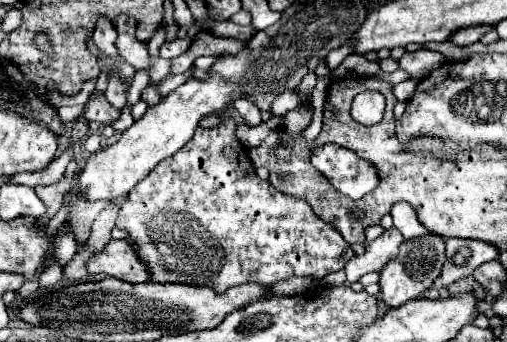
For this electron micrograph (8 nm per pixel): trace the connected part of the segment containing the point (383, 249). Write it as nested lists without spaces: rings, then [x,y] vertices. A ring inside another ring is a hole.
[[[392,227],[392,229],[384,231],[372,243],[368,243],[366,253],[356,255],[350,259],[350,263],[346,263],[344,271],[346,271],[348,283],[358,281],[366,273],[380,271],[388,261],[392,261],[398,255],[398,247],[402,241],[404,241],[402,233],[396,227]]]

